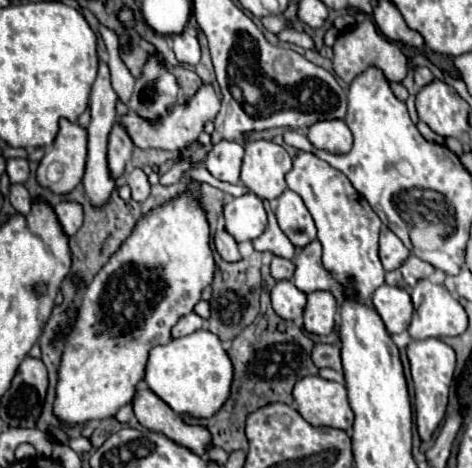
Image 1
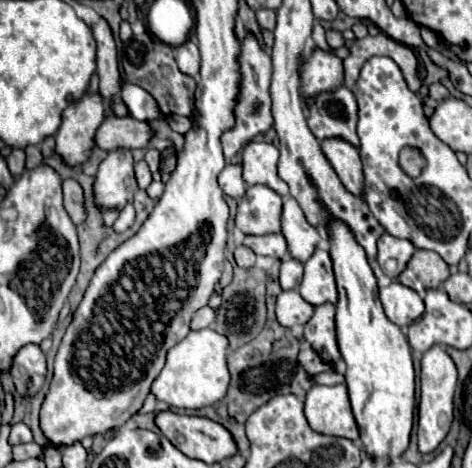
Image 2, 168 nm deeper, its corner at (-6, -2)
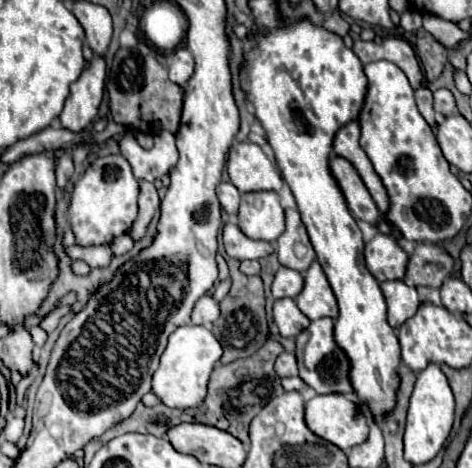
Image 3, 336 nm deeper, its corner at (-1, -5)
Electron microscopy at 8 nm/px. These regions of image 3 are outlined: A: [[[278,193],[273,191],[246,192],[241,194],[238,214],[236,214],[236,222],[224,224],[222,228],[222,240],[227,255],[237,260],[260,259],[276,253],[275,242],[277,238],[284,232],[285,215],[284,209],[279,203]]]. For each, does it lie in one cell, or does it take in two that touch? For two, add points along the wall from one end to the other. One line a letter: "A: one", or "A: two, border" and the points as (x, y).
A: two, border (235, 222), (252, 239), (263, 239), (274, 243)

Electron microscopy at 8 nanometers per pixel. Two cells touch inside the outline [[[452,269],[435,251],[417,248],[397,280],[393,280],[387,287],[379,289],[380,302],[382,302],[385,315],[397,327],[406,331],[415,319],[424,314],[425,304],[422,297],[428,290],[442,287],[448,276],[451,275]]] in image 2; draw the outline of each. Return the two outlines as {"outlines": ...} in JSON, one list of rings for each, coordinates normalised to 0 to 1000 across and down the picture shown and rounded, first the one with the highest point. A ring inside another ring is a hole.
{"outlines":[[[[883,530],[839,600],[896,635],[907,620],[936,613],[958,575],[922,536]]],[[[837,598],[820,613],[803,618],[803,632],[816,673],[854,707],[898,671],[900,650],[894,632]]]]}

